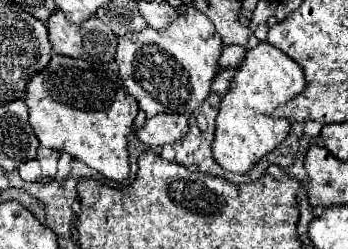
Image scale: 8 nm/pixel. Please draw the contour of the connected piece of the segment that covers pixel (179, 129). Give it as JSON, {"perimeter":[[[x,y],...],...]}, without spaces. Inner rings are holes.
{"perimeter":[[[158,113],[152,119],[146,119],[144,127],[136,129],[134,135],[146,145],[172,145],[188,133],[186,115],[176,113]]]}

